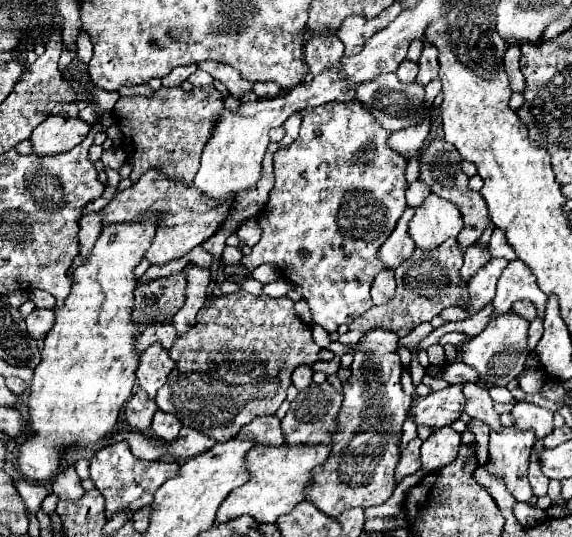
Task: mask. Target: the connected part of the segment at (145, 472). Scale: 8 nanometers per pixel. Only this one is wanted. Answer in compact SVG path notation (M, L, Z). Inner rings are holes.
M119 441L113 445L103 447L97 451L91 459L91 481L95 487L101 491L105 497L105 517L111 519L113 513L127 509L127 511L137 511L141 507L147 507L153 501L153 493L159 489L163 481L169 477L175 477L179 471L179 463L165 463L165 461L141 461L133 457L129 443Z

